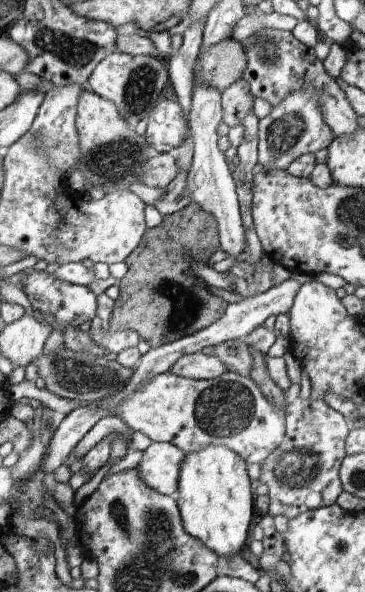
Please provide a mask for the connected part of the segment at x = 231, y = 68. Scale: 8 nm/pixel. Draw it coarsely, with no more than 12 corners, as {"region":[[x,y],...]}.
{"region":[[229,36],[198,53],[192,87],[221,95],[242,79],[248,61]]}

